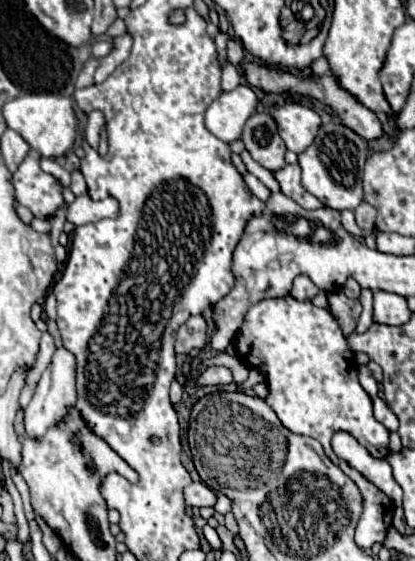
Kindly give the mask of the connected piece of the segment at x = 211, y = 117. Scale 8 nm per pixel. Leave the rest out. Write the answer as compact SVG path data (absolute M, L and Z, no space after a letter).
M239 85L229 93L221 93L205 113L207 129L221 141L235 141L241 137L245 121L255 113L257 97L249 85Z

